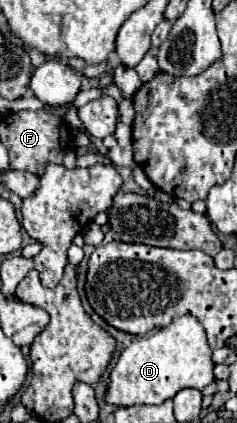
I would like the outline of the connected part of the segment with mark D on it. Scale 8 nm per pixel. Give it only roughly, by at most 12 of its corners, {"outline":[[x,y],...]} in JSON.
{"outline":[[195,316],[135,340],[105,402],[161,404],[215,380]]}

